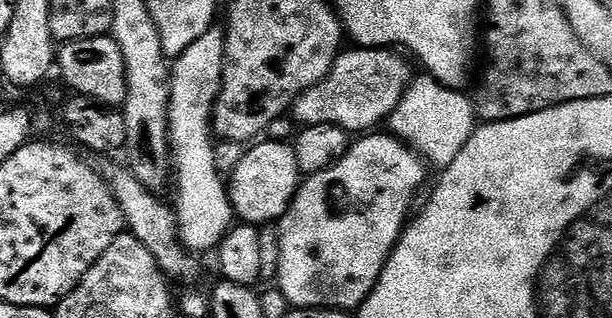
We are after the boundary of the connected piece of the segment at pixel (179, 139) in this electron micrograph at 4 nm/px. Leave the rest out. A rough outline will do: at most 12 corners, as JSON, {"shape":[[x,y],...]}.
{"shape":[[224,29],[174,57],[167,111],[173,213],[192,254],[233,227],[215,169]]}

